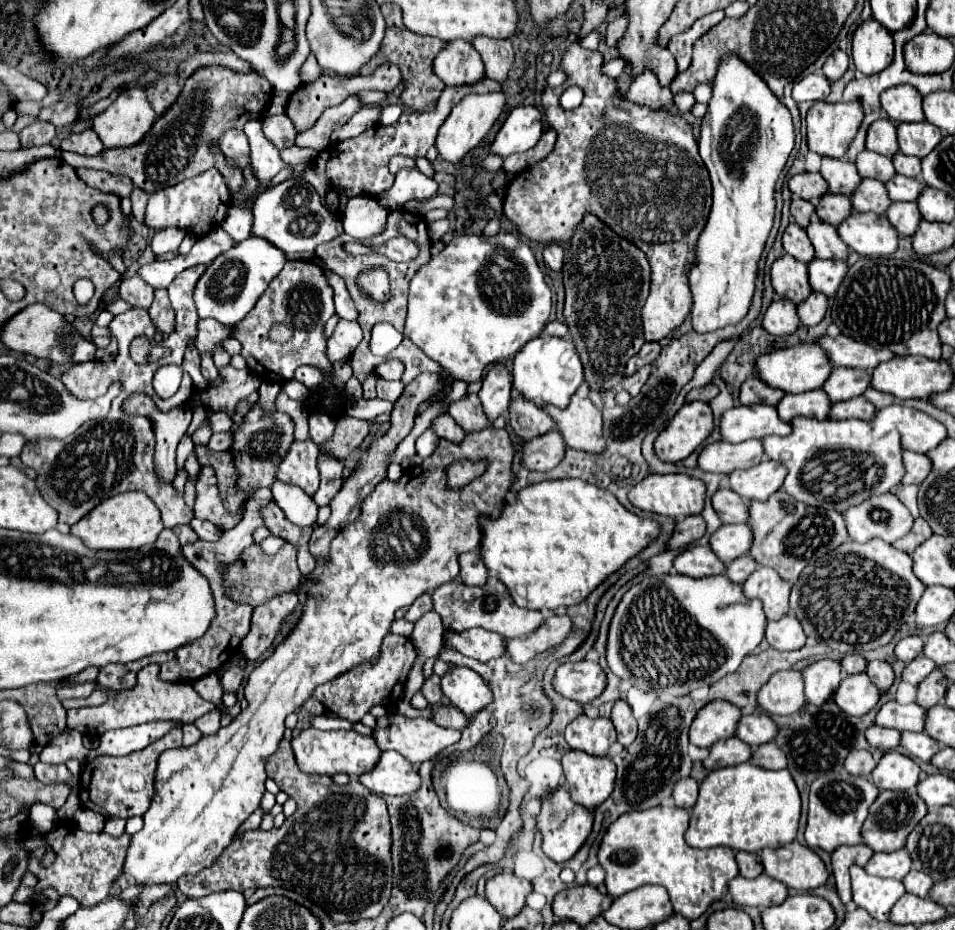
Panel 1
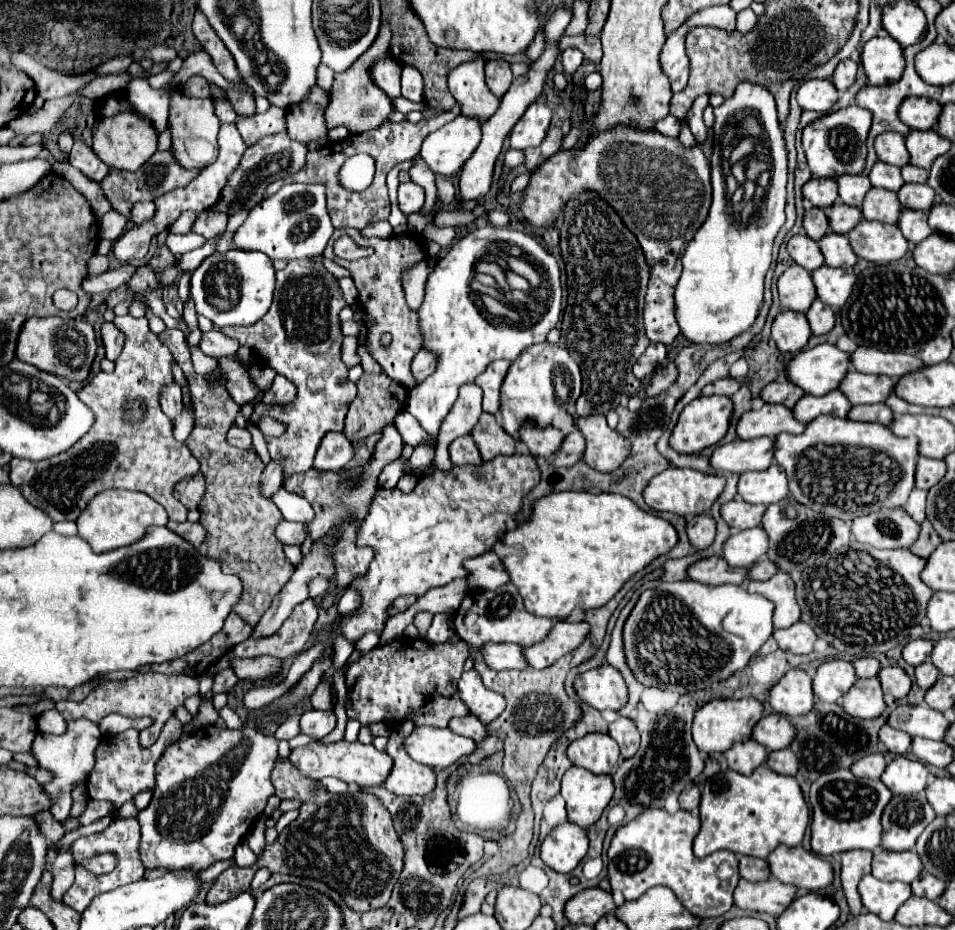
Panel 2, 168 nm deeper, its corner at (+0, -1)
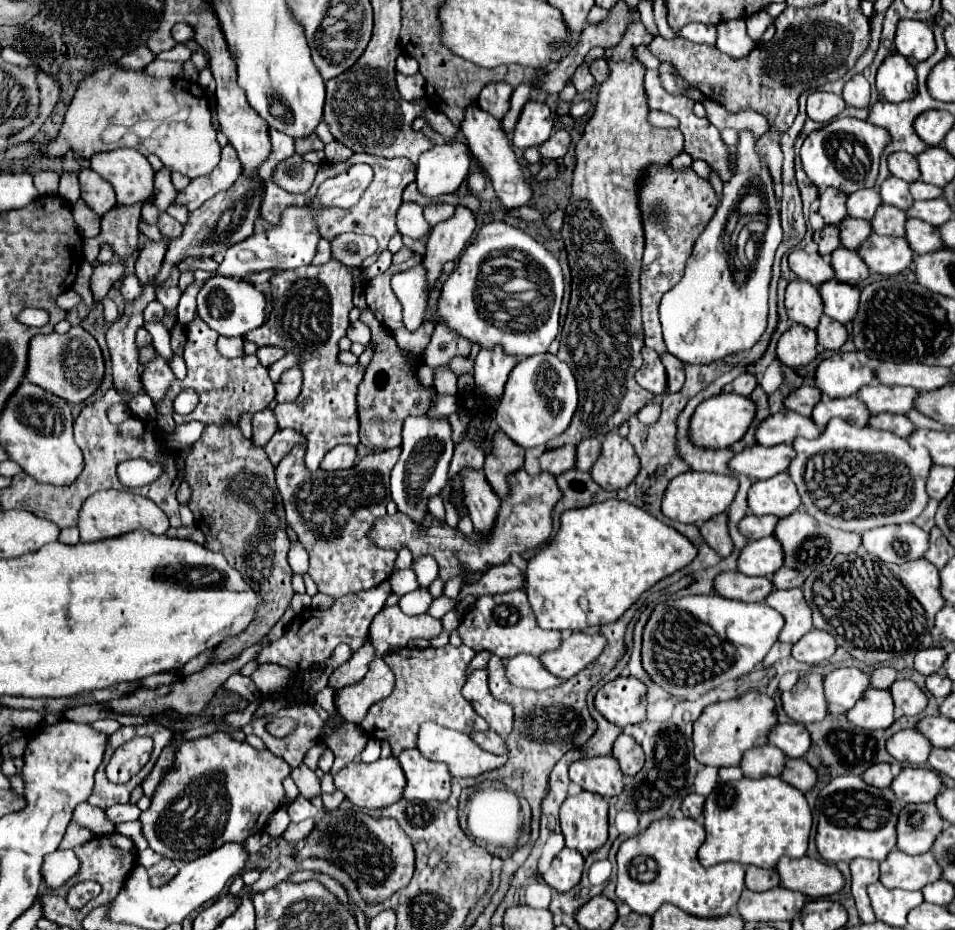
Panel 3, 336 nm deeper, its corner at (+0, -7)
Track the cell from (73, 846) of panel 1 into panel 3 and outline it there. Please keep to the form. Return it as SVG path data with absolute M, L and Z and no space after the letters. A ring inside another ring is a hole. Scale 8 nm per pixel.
M78 882L68 892L68 904L72 908L82 908L86 902L96 898L100 894L100 886L96 882Z

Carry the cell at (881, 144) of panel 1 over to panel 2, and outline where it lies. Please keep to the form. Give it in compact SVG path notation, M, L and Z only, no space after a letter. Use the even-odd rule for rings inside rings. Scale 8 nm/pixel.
M884 132L884 134L876 136L874 150L882 162L898 166L898 168L908 164L908 160L910 160L908 150L904 146L904 136L896 134L896 132Z

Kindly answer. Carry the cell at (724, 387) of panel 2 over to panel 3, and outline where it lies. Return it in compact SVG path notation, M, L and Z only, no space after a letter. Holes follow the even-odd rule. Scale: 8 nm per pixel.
M746 372L746 374L738 376L732 384L728 384L728 386L724 388L724 392L734 392L734 394L740 394L740 396L750 396L752 390L756 388L756 384L758 384L756 376Z

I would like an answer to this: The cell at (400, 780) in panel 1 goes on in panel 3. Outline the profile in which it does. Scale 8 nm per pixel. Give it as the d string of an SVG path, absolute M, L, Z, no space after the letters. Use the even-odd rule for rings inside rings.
M404 750L404 754L400 754L398 762L408 780L408 784L404 788L404 798L408 798L408 800L440 800L440 802L448 800L448 796L452 794L452 774L446 764L432 762L432 760L424 758L422 754L418 754L418 750Z

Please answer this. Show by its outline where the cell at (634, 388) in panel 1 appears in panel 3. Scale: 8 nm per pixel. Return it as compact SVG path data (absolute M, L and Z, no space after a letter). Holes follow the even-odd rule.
M662 354L660 360L668 374L668 390L678 392L684 386L684 364L678 358L674 358L672 354Z

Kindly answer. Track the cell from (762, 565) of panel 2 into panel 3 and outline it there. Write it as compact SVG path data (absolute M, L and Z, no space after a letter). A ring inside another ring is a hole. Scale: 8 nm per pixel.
M782 566L772 576L772 582L776 582L776 588L800 588L804 584L804 576L798 570L792 570L788 566Z

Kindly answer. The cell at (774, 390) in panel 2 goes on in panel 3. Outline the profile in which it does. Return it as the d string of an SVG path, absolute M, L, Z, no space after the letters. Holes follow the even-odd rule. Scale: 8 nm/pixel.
M802 386L786 398L784 406L788 410L794 410L794 412L802 414L802 416L810 416L816 402L820 402L820 400L822 400L822 392L816 386Z

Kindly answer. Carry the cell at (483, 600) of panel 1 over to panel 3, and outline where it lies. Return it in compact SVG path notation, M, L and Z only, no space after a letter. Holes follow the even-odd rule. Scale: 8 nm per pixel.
M512 590L506 594L478 598L476 606L462 616L458 634L462 638L462 644L470 646L472 650L476 650L476 652L490 650L492 654L496 654L500 658L514 658L518 654L540 656L544 652L556 650L562 644L560 632L542 630L536 624L534 612L530 608L530 602L528 602L528 596L524 590Z

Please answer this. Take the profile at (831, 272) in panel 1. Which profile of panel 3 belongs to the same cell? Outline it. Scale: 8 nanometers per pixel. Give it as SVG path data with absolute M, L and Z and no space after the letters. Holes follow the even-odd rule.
M832 280L820 286L820 294L824 298L824 314L836 322L848 324L854 320L860 302L860 288Z

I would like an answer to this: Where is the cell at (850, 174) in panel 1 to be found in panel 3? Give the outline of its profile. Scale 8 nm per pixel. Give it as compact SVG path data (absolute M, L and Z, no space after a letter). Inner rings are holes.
M860 190L856 194L848 196L848 216L872 220L876 214L876 208L882 204L882 198L878 190Z

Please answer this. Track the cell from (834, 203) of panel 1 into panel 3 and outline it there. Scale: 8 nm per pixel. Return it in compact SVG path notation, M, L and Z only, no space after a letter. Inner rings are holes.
M846 218L842 224L840 224L840 240L842 240L842 246L848 248L848 250L858 250L872 234L872 226L870 222L864 222L860 218Z

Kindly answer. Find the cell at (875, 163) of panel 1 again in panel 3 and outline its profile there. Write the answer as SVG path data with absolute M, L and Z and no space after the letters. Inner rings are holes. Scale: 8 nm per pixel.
M890 176L882 188L880 188L880 196L884 200L884 204L890 204L890 206L896 206L900 208L902 212L908 212L908 208L912 206L912 196L910 196L910 190L908 190L908 184L904 180L898 180L894 176Z

